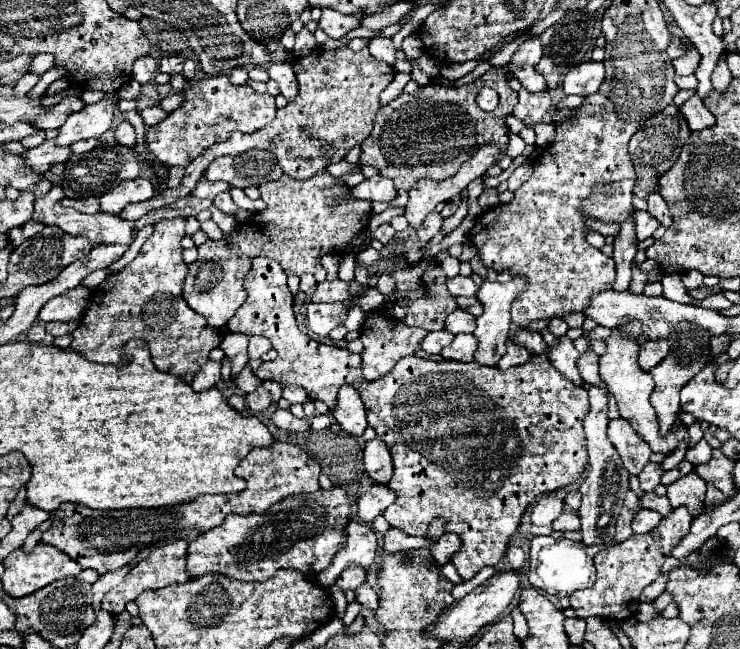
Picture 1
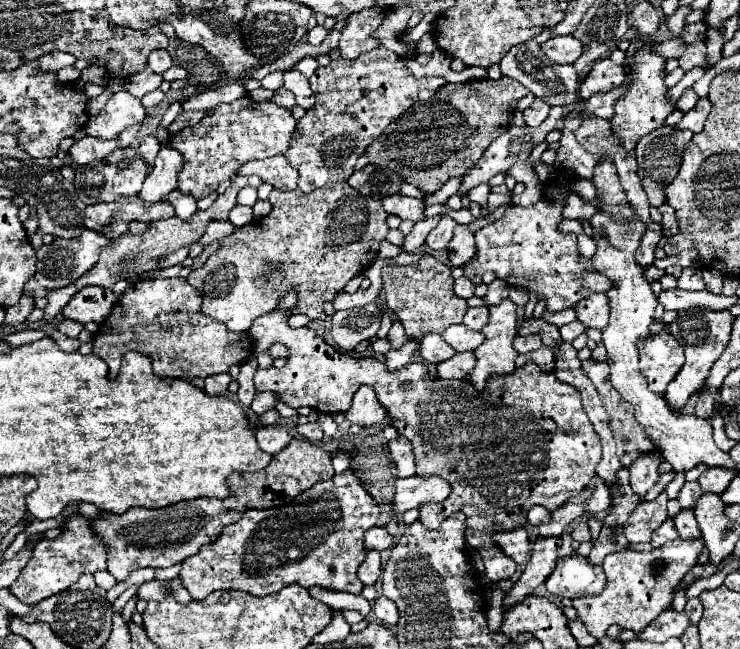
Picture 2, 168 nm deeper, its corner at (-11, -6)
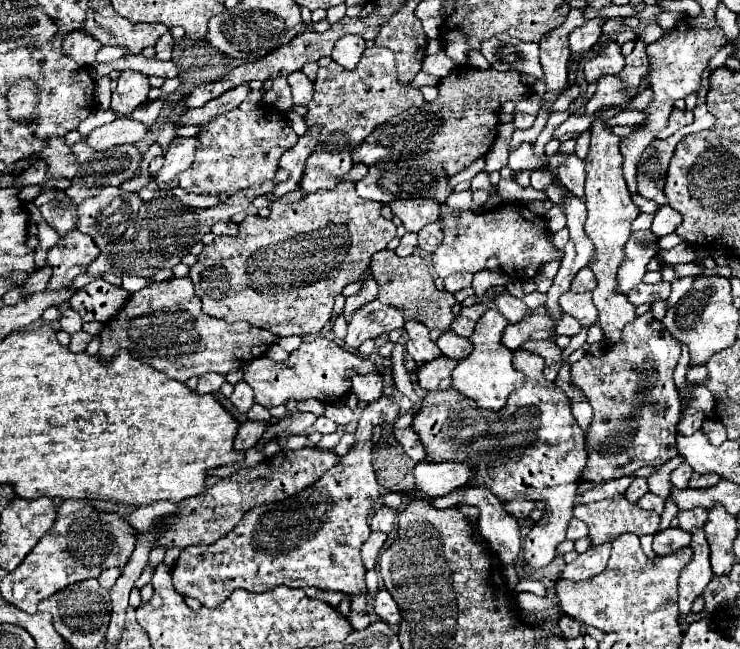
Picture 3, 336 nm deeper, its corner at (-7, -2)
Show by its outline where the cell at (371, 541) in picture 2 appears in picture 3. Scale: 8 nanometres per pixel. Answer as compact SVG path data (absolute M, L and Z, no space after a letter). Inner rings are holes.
M380 505L372 519L370 519L370 527L372 531L384 531L384 533L390 533L392 525L394 525L394 519L396 519L396 509L394 507L386 507L386 505Z

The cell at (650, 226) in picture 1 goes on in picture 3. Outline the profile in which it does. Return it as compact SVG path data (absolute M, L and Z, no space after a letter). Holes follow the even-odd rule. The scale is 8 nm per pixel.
M636 231L630 235L626 243L626 251L624 251L626 257L618 269L618 279L616 279L618 293L626 295L630 289L634 289L644 279L646 265L654 257L652 249L656 249L656 237L652 231Z

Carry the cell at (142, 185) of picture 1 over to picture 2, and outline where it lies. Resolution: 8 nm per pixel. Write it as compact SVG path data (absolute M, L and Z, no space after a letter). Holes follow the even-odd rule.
M164 145L154 161L152 171L148 173L142 191L138 193L138 197L144 203L158 203L162 201L168 193L172 193L176 189L176 181L178 181L178 173L182 165L182 157L180 153L176 153L174 149L170 149L168 145Z

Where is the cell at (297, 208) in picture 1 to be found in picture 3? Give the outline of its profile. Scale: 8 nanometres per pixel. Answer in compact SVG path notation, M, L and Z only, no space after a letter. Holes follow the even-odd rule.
M342 181L340 185L336 185L336 189L332 191L318 191L308 195L306 199L298 201L298 203L280 203L280 201L272 201L270 203L270 217L246 217L246 221L240 223L240 233L236 237L216 237L210 245L204 247L204 251L198 255L198 261L190 267L190 279L194 283L196 295L202 299L202 311L210 317L222 319L226 323L236 323L236 321L250 321L256 327L268 329L272 333L276 333L278 337L290 337L290 335L298 335L298 337L308 337L308 335L316 335L324 329L324 325L330 321L332 315L332 307L334 307L334 299L336 295L342 293L342 289L352 283L352 281L362 281L368 273L368 259L372 257L372 253L382 251L394 237L396 237L396 225L388 219L384 219L380 215L380 203L376 201L368 201L358 197L354 183L350 181Z

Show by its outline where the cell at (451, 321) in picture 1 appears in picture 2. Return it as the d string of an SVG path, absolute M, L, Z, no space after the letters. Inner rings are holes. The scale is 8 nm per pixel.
M462 323L460 325L450 325L444 331L442 337L456 351L474 351L484 341L484 337L482 337L480 331L472 331L466 325L462 325Z

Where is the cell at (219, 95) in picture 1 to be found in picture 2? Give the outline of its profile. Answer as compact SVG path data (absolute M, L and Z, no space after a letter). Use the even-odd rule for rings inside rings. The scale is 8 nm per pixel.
M246 95L232 103L216 105L216 109L202 117L200 123L184 127L180 133L170 137L172 149L180 151L184 157L184 165L178 173L178 189L192 193L196 199L210 195L224 179L236 173L242 163L284 153L294 127L296 119L292 113L286 107L276 105L272 99L254 101Z

